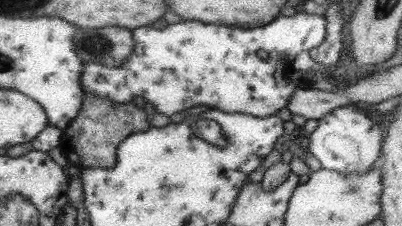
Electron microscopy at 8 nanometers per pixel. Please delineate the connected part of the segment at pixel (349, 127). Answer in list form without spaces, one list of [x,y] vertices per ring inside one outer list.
[[[349,105],[335,108],[329,115],[318,120],[317,129],[306,136],[305,144],[320,162],[322,169],[337,171],[341,175],[369,173],[379,163],[383,133],[377,122],[358,111],[355,106]]]

